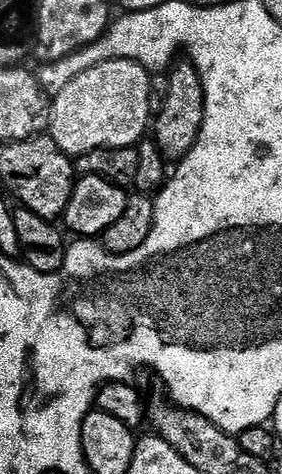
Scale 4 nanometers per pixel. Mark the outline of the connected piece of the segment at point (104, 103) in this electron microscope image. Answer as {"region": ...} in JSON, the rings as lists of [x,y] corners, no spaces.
{"region":[[[110,58],[104,64],[96,64],[80,72],[80,76],[72,80],[72,84],[66,85],[61,92],[53,95],[50,102],[48,136],[65,154],[71,156],[87,154],[93,150],[119,150],[125,146],[137,147],[138,143],[143,141],[145,134],[142,133],[145,130],[147,133],[152,122],[150,74],[151,71],[139,62],[119,58]]]}

